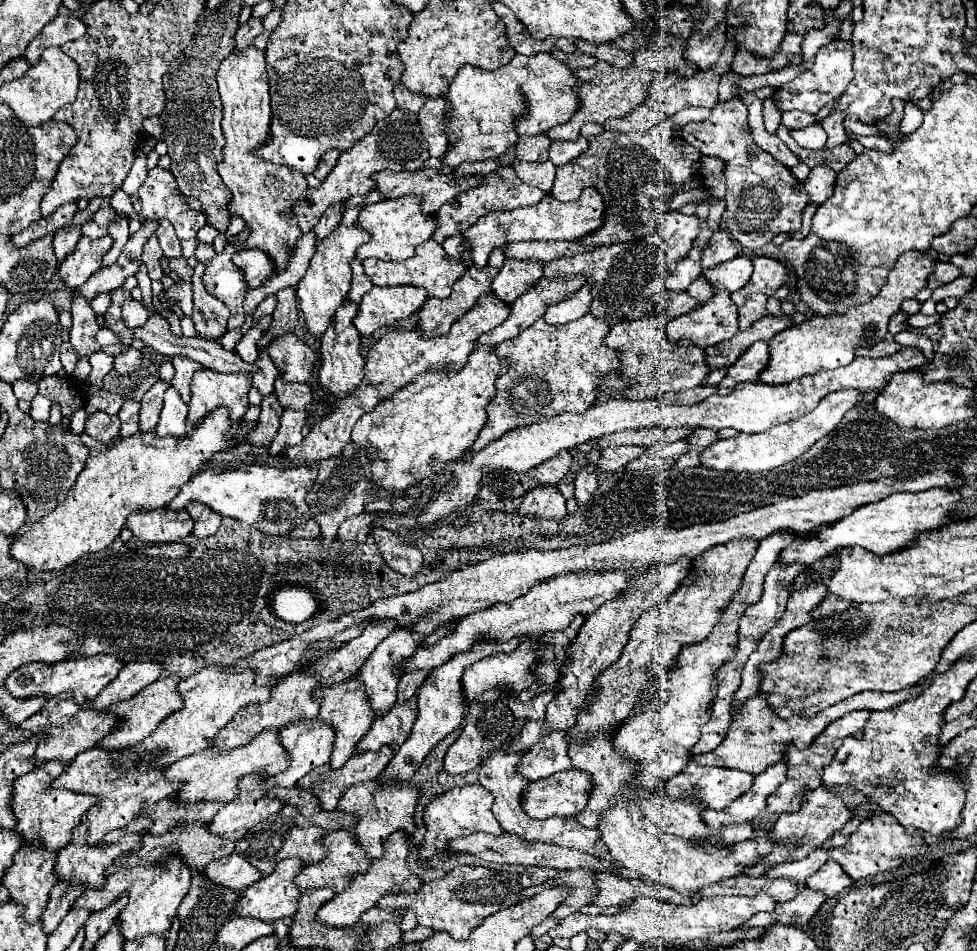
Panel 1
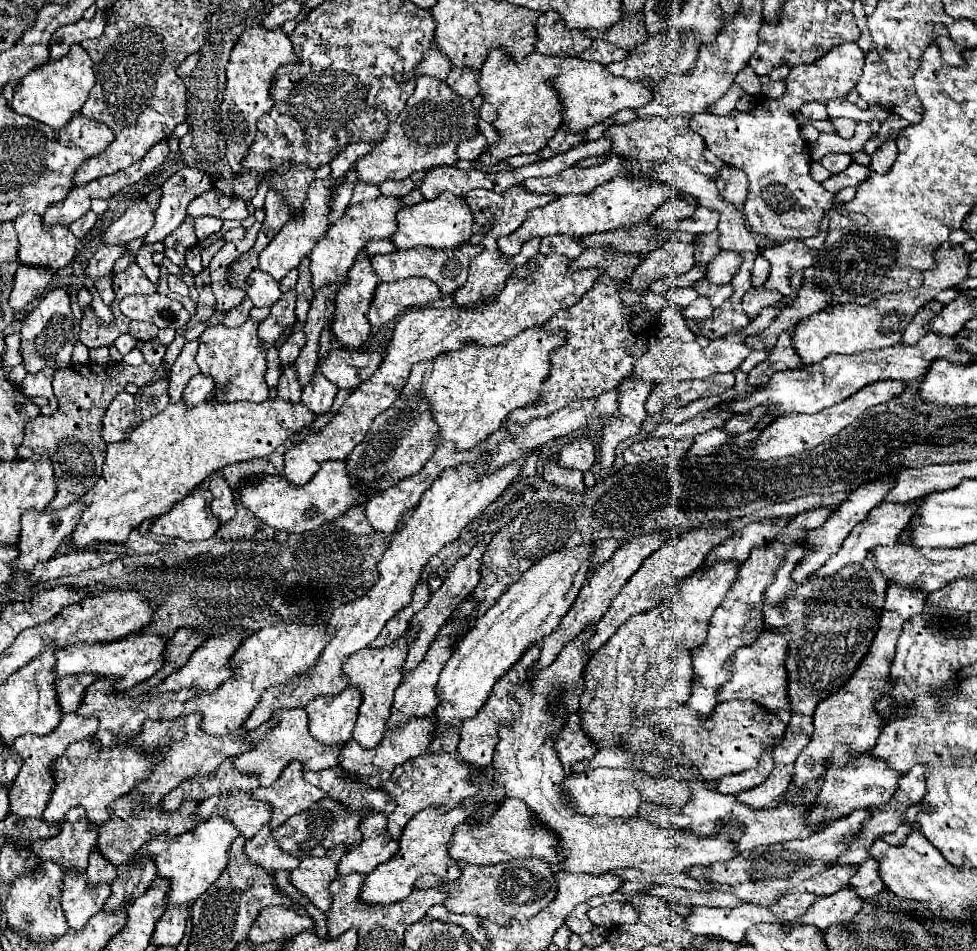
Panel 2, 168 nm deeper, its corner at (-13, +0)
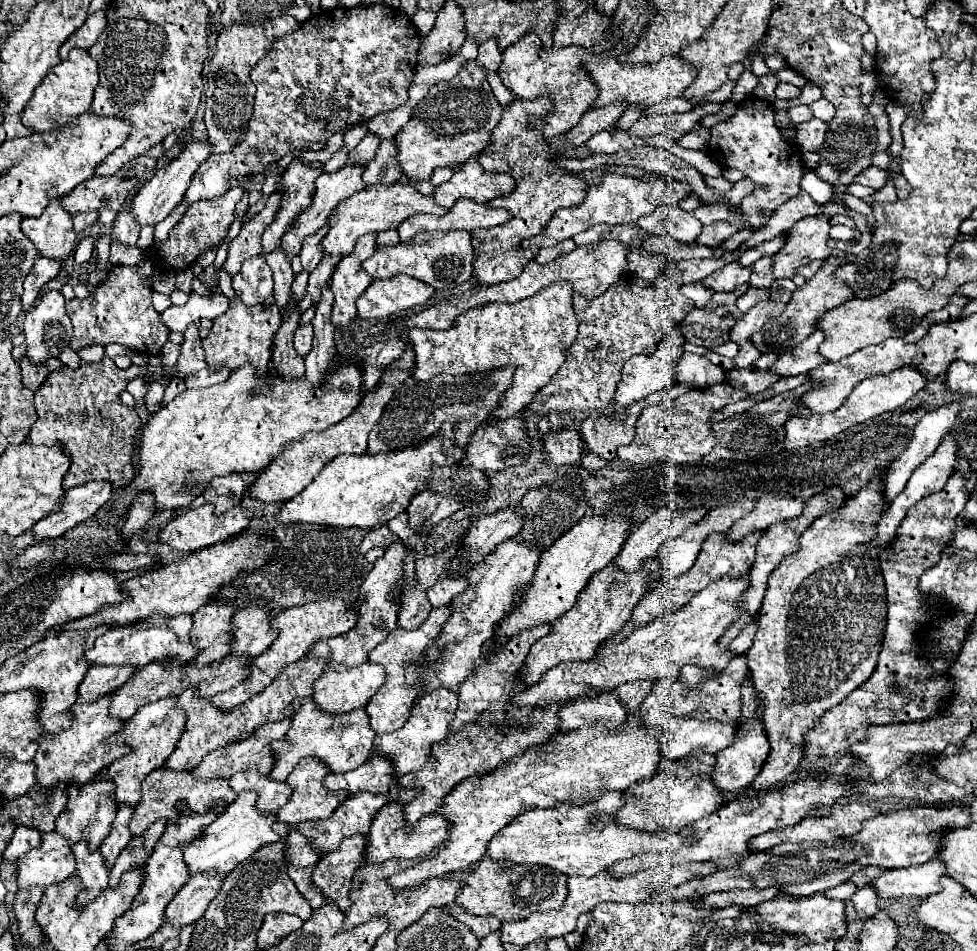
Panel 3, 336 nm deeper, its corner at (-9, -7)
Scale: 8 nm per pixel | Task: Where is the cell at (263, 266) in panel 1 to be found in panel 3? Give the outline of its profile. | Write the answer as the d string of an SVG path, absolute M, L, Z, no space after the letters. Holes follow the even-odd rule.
M347 163L339 171L335 171L335 173L323 173L323 175L317 177L317 181L315 181L317 189L315 189L315 195L313 195L313 203L297 217L297 221L293 223L293 227L289 227L287 233L281 239L281 245L283 245L283 249L285 249L285 253L287 253L289 259L293 255L299 255L301 243L303 243L303 239L307 235L313 235L317 229L321 229L325 225L325 219L329 219L329 215L333 215L333 211L337 209L337 203L341 203L343 199L347 199L353 193L357 193L357 191L361 191L361 189L367 187L363 183L363 179L361 179L363 171L365 171L363 163Z

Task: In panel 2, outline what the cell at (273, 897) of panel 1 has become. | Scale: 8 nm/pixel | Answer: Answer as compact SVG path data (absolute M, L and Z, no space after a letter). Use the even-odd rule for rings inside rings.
M345 846L329 848L323 858L305 858L291 870L291 884L295 884L295 888L323 912L331 906L329 884L337 878L337 864L345 852Z

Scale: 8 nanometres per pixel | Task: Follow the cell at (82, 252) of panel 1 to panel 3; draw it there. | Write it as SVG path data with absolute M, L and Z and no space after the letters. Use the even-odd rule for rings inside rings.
M191 141L171 163L167 163L165 167L161 167L141 189L139 193L135 195L133 199L133 215L137 219L137 223L143 227L143 225L157 225L159 221L163 221L171 211L173 207L183 199L189 183L191 183L191 177L193 173L197 171L197 167L209 157L209 153L213 151L213 145L209 141Z

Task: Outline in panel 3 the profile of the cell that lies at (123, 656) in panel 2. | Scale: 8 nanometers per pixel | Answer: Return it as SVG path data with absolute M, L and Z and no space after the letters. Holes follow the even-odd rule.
M151 615L149 619L141 619L141 623L133 623L133 627L109 629L85 653L85 659L91 661L93 665L127 665L129 663L129 665L143 667L143 665L147 665L155 659L167 657L171 653L171 657L175 657L173 663L185 663L197 655L195 647L191 647L191 639L189 639L191 627L193 627L191 615L177 615L177 617Z

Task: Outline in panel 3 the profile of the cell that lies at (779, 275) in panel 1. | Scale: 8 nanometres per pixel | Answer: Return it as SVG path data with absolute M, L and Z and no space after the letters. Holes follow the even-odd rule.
M805 217L793 225L787 235L787 241L779 253L773 255L773 273L775 279L791 279L795 271L813 259L829 257L827 247L831 229L831 217Z

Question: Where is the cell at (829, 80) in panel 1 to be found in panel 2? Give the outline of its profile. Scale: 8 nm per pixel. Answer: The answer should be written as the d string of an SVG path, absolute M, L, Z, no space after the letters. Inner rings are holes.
M855 42L833 46L815 64L791 68L791 74L785 80L787 90L781 100L761 96L751 112L733 110L729 116L705 112L691 118L691 130L703 136L707 148L727 166L747 174L749 194L743 204L743 216L747 218L751 232L775 242L805 240L819 234L821 218L833 208L833 194L809 174L809 144L799 136L801 124L795 114L807 102L815 100L827 104L829 100L847 96L861 78L863 60L865 52Z

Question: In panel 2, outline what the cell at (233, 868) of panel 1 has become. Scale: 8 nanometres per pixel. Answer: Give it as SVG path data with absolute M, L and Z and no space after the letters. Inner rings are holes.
M267 824L245 844L243 850L249 856L249 860L253 860L253 864L261 864L261 868L265 868L265 872L271 874L279 870L293 870L299 864L297 858L287 856L277 848Z

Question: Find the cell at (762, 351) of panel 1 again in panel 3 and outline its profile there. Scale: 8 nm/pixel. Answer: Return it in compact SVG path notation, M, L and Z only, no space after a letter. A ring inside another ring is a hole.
M817 329L813 335L809 335L803 343L799 343L795 349L789 349L787 353L779 355L777 363L771 367L771 371L779 373L781 377L801 375L811 369L817 369L821 363L825 363L825 357L817 351L823 343L825 335L821 329Z

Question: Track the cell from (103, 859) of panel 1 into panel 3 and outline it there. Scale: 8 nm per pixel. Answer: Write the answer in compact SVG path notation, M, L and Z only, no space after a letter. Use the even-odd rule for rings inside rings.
M159 767L155 769L151 775L147 775L147 779L143 781L143 797L133 813L131 819L131 833L133 837L139 837L145 833L145 829L155 823L157 819L167 819L167 821L175 821L177 819L177 807L175 803L179 799L187 799L189 801L189 809L197 811L197 813L205 813L213 807L215 801L227 801L233 803L233 799L237 797L237 793L231 789L229 779L219 779L219 781L209 781L209 783L201 783L199 779L193 779L191 769L189 771L169 771L169 767Z

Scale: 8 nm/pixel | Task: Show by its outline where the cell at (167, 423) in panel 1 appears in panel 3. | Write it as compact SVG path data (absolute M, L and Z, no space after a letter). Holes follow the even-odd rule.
M221 367L221 371L209 371L209 369L201 369L193 375L189 375L187 379L187 387L189 389L199 389L199 387L211 387L217 383L223 383L225 379L229 379L231 371L225 371L225 367Z

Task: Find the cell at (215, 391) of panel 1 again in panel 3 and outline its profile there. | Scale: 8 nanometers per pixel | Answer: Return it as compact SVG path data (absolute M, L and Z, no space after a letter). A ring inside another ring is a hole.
M239 297L231 299L229 309L215 319L209 335L203 339L203 349L207 355L209 369L227 367L233 371L233 369L243 367L249 361L249 363L253 363L253 367L257 369L259 375L265 375L267 363L271 359L273 337L275 337L277 329L281 327L281 319L283 319L283 315L277 305L247 307Z

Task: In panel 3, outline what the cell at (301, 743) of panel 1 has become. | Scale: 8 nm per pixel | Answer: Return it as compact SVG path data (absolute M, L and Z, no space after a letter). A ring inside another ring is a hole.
M365 661L357 667L345 667L343 663L333 663L333 665L327 665L321 677L315 681L313 699L323 711L347 713L347 711L365 707L365 703L369 703L369 699L377 693L383 681L385 681L385 669L381 669L377 663Z

